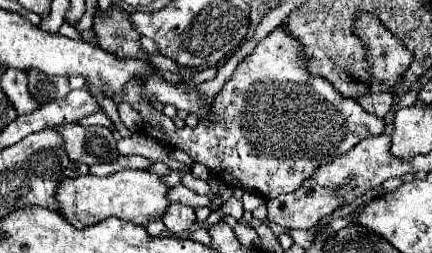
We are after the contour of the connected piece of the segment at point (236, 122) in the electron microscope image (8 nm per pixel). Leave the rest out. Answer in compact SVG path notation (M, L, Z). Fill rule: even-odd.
M280 24L260 44L254 46L252 54L248 54L236 66L232 78L216 94L210 108L210 116L214 118L214 122L198 122L196 128L176 128L172 118L154 110L152 104L146 98L142 98L140 80L130 80L122 92L110 94L108 98L112 98L116 104L128 102L142 116L144 134L156 138L164 146L184 150L194 162L206 164L208 170L220 182L232 184L242 190L258 192L262 198L276 198L280 194L290 194L298 190L302 182L310 178L318 166L334 160L340 154L346 154L360 140L382 134L386 126L382 118L362 110L362 106L356 100L338 94L334 86L330 86L330 82L326 82L322 76L312 76L306 70L306 66L308 62L302 44L296 38L290 38L290 34L286 34L284 24Z

